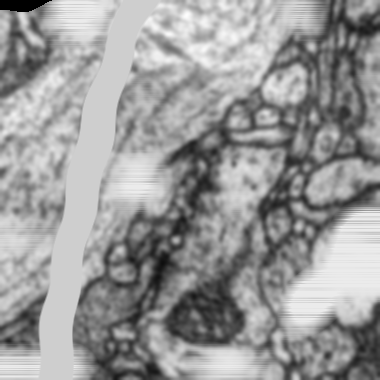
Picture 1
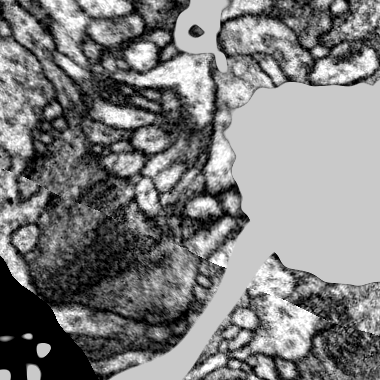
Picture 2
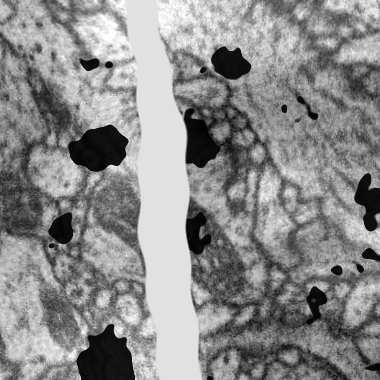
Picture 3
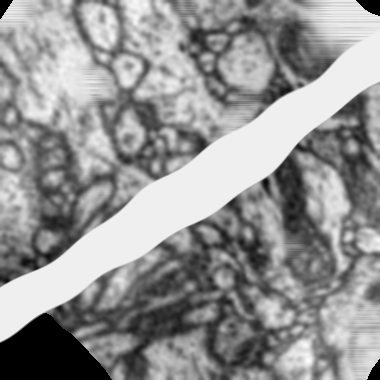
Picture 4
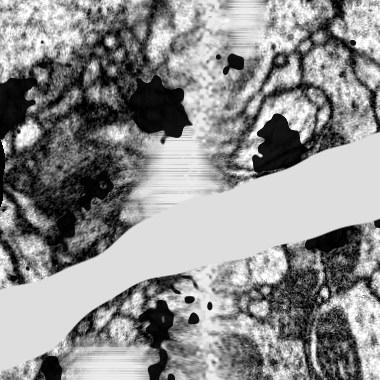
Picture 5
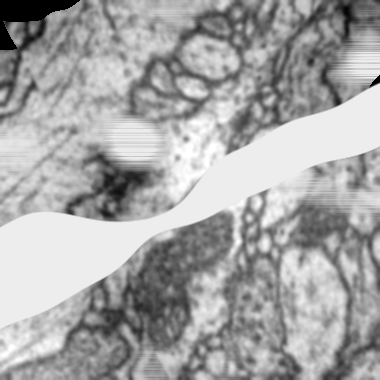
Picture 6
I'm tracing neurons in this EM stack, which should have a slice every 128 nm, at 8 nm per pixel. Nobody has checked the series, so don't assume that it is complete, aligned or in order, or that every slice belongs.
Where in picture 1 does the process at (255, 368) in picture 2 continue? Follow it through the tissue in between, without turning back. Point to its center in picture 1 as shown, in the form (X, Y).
(156, 203)

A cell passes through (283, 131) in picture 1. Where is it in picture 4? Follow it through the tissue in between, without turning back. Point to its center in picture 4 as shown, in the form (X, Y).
(130, 134)

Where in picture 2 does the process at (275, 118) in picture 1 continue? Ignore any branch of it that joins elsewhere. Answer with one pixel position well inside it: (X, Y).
(142, 55)

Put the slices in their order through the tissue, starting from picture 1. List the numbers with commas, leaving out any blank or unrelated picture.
1, 6, 3, 4, 5, 2

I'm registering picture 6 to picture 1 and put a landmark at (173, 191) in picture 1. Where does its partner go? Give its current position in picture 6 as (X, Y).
(115, 166)

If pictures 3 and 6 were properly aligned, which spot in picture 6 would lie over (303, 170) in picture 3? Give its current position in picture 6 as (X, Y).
(45, 204)

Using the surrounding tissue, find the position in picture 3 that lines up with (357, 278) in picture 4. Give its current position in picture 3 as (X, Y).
(218, 318)

